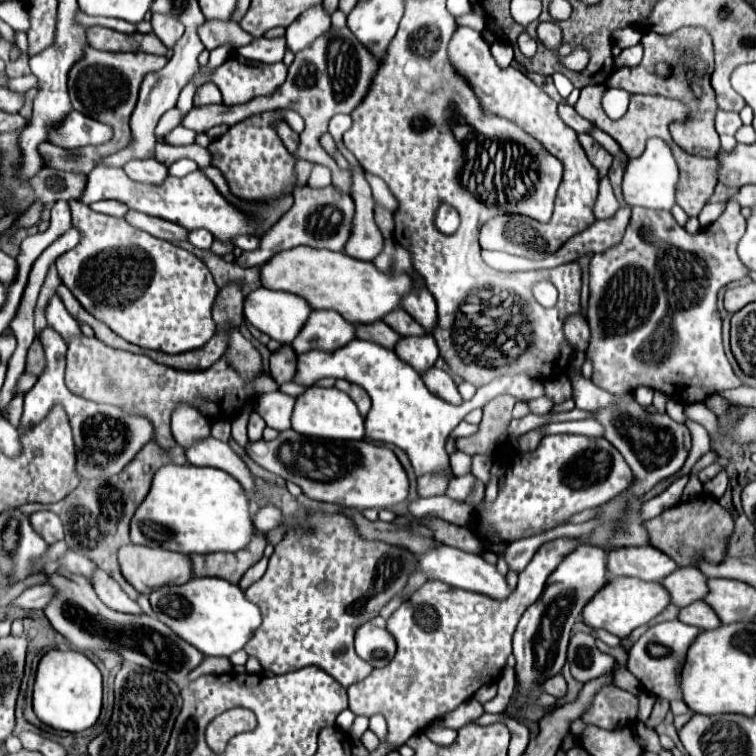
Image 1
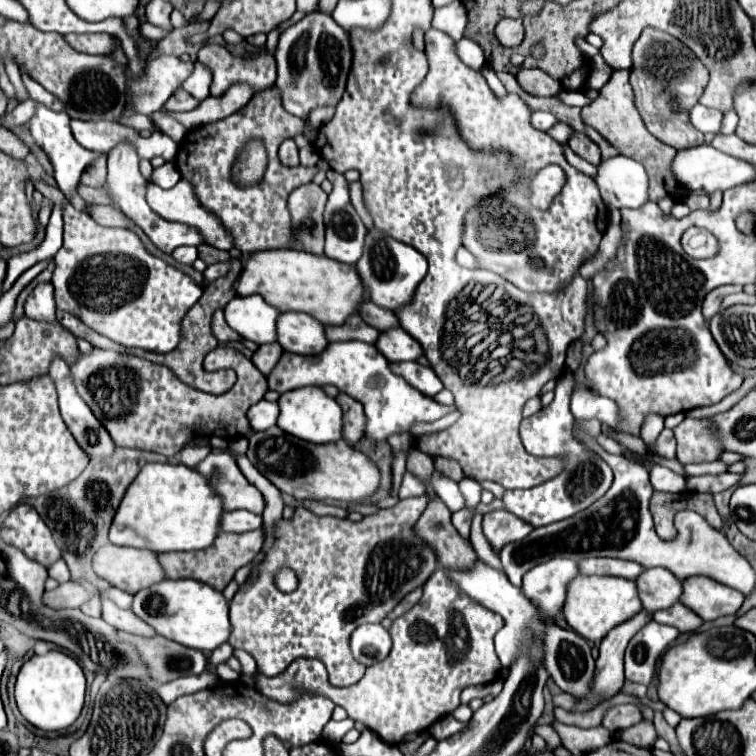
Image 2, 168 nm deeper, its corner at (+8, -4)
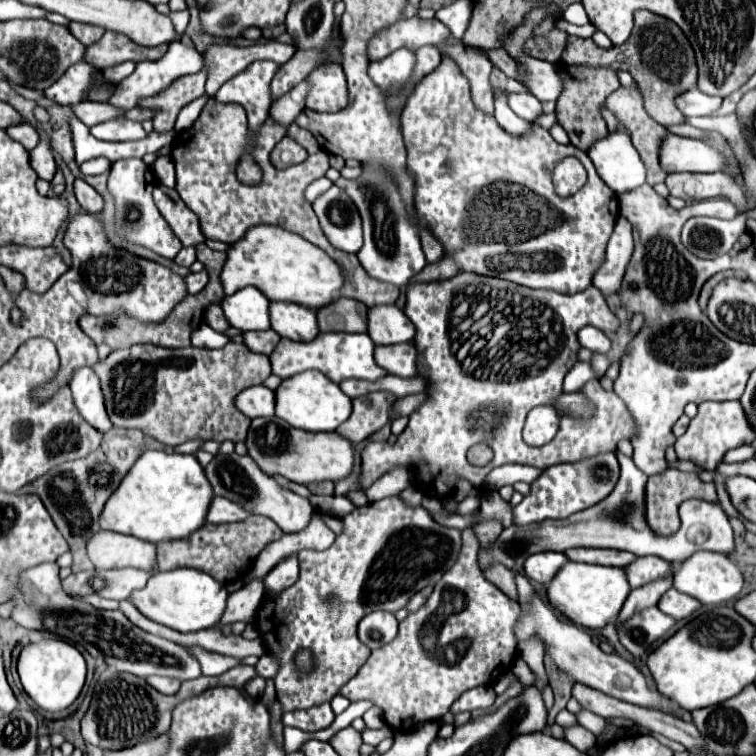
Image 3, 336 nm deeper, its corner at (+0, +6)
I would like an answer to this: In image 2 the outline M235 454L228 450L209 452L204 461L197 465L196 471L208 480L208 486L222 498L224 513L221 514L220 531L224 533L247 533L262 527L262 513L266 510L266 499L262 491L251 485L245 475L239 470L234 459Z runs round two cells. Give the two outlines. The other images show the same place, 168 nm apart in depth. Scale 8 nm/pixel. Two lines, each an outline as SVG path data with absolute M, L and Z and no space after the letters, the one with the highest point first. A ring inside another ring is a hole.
M228 450L209 452L196 471L208 480L208 486L222 498L224 512L233 510L252 511L262 516L266 499L262 491L251 485L239 470L235 454Z
M233 510L221 514L220 531L224 533L247 533L262 527L262 516L246 510Z

